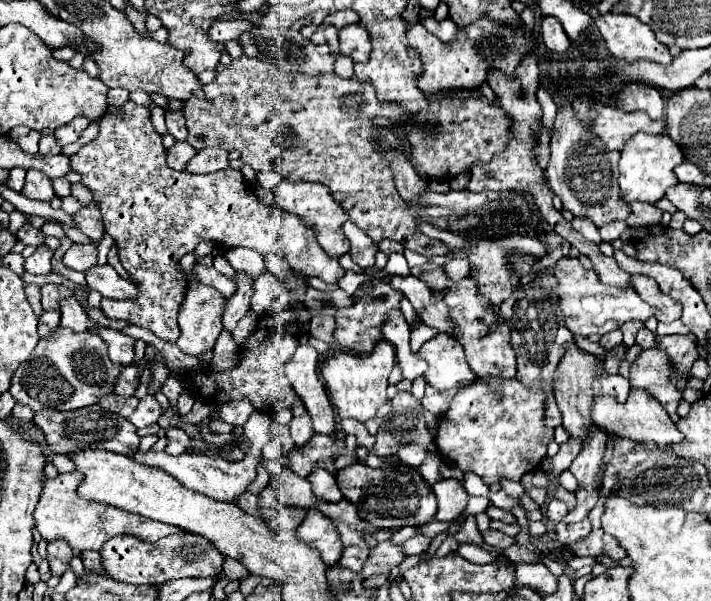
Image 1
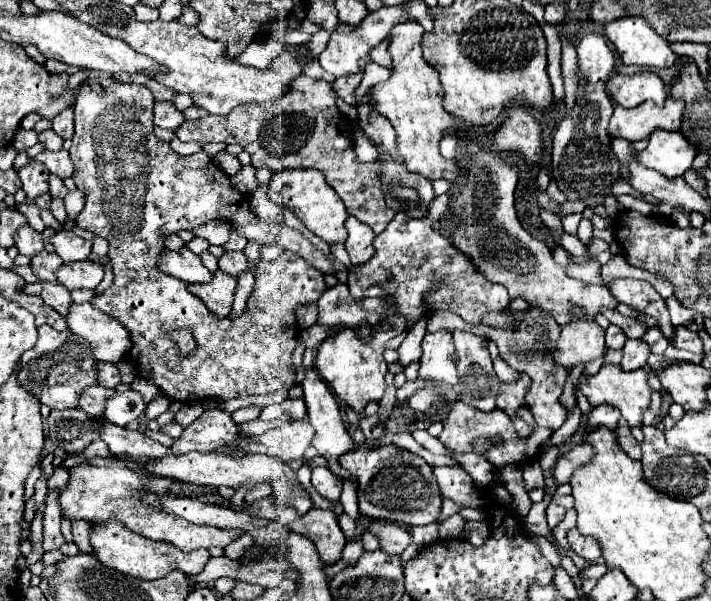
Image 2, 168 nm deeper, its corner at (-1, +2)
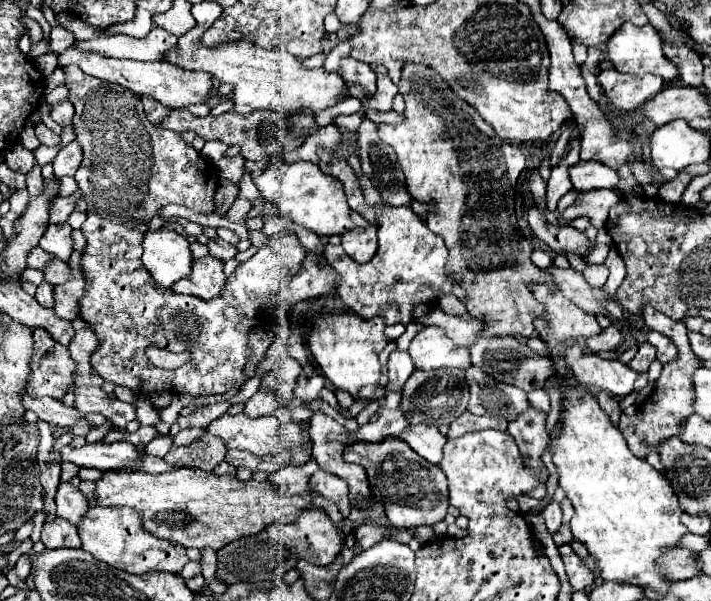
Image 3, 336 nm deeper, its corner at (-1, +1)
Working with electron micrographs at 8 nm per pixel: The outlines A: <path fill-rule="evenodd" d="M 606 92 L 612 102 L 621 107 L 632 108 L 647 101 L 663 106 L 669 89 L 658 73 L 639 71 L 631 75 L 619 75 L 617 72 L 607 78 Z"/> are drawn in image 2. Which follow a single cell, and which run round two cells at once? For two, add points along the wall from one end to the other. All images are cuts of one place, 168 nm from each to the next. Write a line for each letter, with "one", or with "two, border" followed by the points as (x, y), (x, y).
A: one

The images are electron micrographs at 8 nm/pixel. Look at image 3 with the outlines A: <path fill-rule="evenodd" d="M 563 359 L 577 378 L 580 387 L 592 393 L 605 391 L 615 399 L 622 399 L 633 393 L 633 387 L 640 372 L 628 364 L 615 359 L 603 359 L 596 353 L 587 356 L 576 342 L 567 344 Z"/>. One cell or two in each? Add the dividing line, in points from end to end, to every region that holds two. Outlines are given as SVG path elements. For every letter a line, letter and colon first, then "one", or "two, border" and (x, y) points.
A: one

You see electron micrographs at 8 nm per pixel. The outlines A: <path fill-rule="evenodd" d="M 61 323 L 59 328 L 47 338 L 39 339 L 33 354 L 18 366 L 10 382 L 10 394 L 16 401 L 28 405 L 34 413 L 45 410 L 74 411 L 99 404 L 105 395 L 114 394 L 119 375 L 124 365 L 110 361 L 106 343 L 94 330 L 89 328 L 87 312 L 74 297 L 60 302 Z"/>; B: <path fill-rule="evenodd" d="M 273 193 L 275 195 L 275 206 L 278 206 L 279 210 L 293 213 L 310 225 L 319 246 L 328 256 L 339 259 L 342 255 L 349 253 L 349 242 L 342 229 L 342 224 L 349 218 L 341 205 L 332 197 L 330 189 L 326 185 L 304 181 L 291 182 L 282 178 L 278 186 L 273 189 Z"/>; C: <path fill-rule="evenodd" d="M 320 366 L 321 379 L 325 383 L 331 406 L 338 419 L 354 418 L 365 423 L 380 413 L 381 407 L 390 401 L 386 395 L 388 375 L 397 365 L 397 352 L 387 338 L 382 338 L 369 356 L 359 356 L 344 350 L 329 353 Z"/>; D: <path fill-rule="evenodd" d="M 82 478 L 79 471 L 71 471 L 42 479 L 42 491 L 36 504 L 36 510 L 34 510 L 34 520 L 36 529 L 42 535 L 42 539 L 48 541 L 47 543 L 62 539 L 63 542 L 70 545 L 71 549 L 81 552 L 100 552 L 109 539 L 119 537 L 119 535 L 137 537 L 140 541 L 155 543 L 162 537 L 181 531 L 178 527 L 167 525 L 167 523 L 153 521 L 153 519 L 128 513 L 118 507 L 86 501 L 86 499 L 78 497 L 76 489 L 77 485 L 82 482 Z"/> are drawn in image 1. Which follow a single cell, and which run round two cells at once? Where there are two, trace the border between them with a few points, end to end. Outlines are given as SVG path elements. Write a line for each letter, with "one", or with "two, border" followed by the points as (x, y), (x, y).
A: two, border (60, 326), (74, 331), (89, 329)
B: one
C: one
D: one

